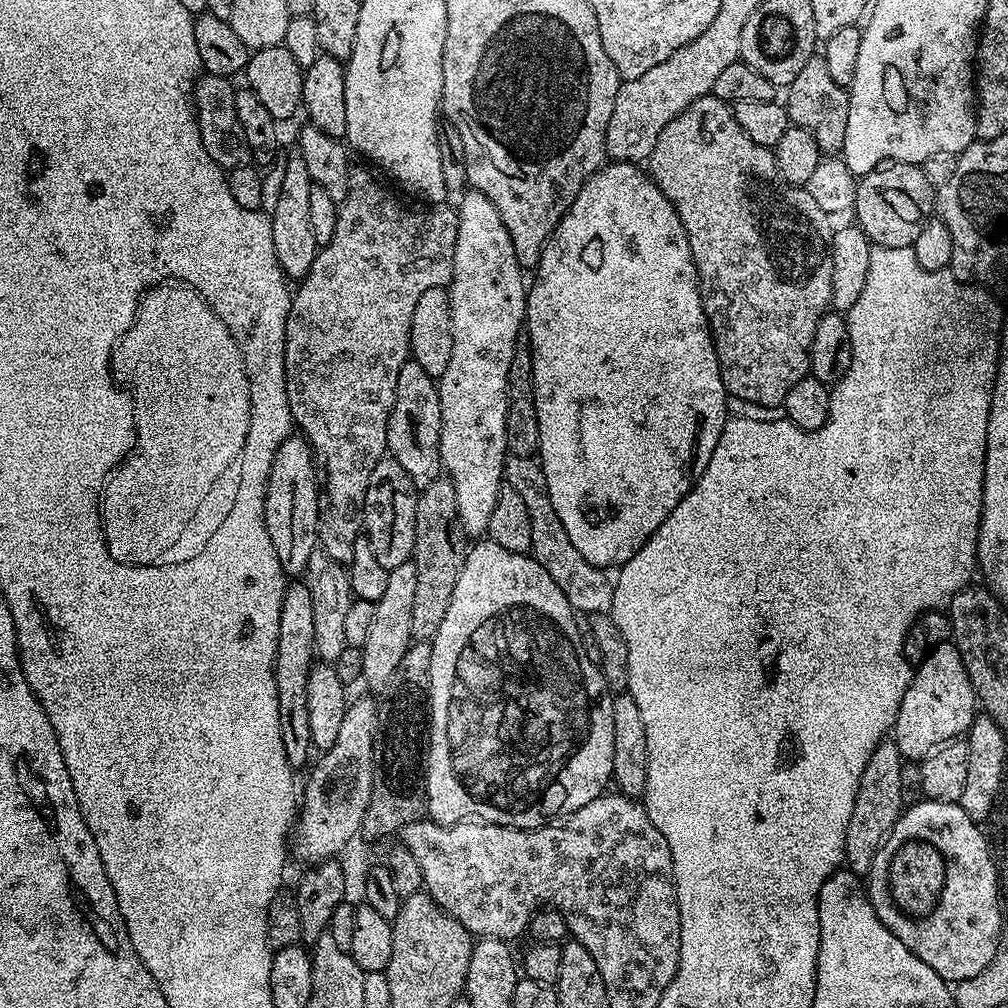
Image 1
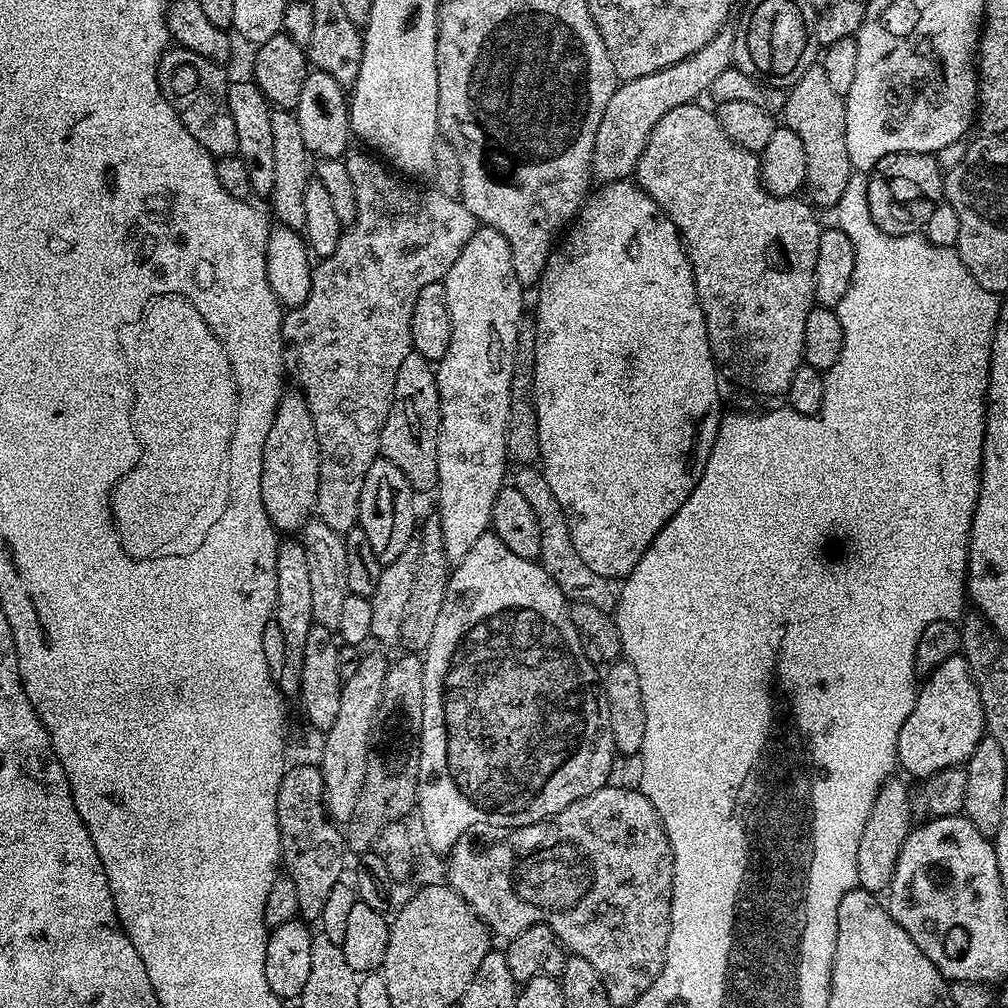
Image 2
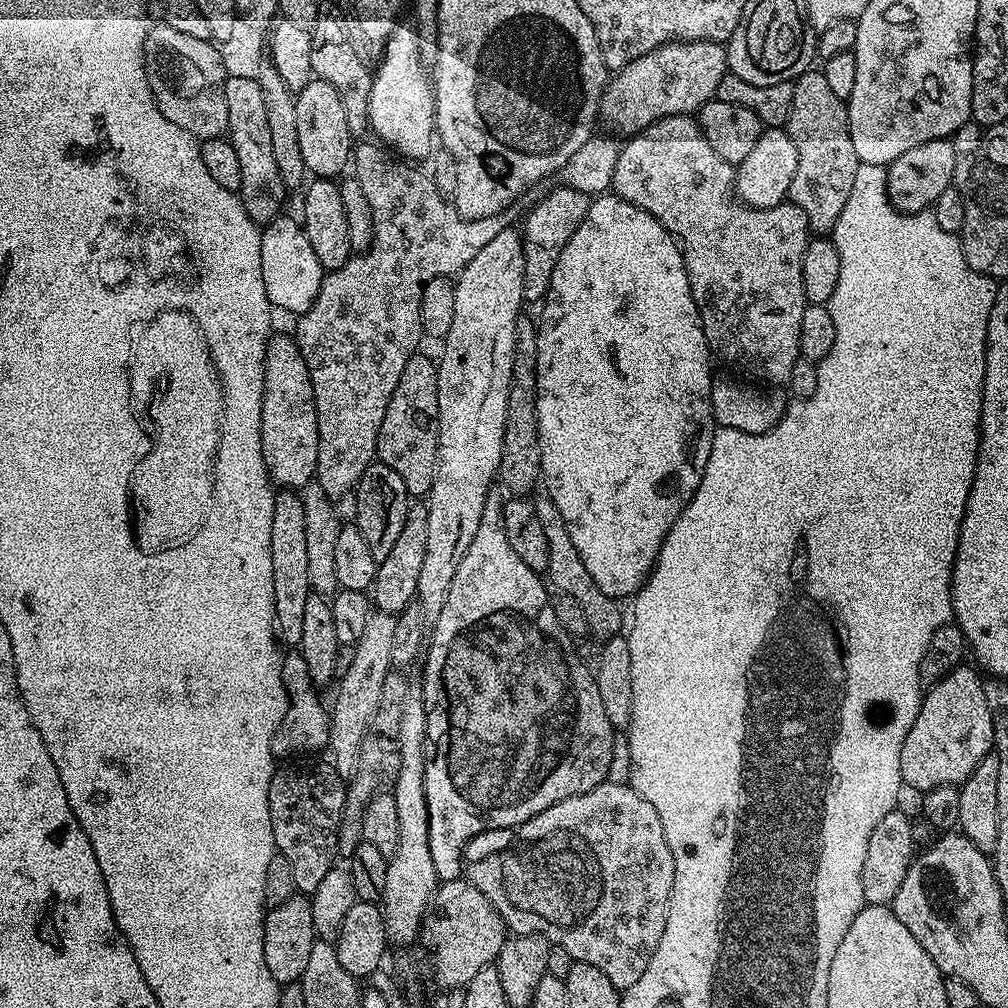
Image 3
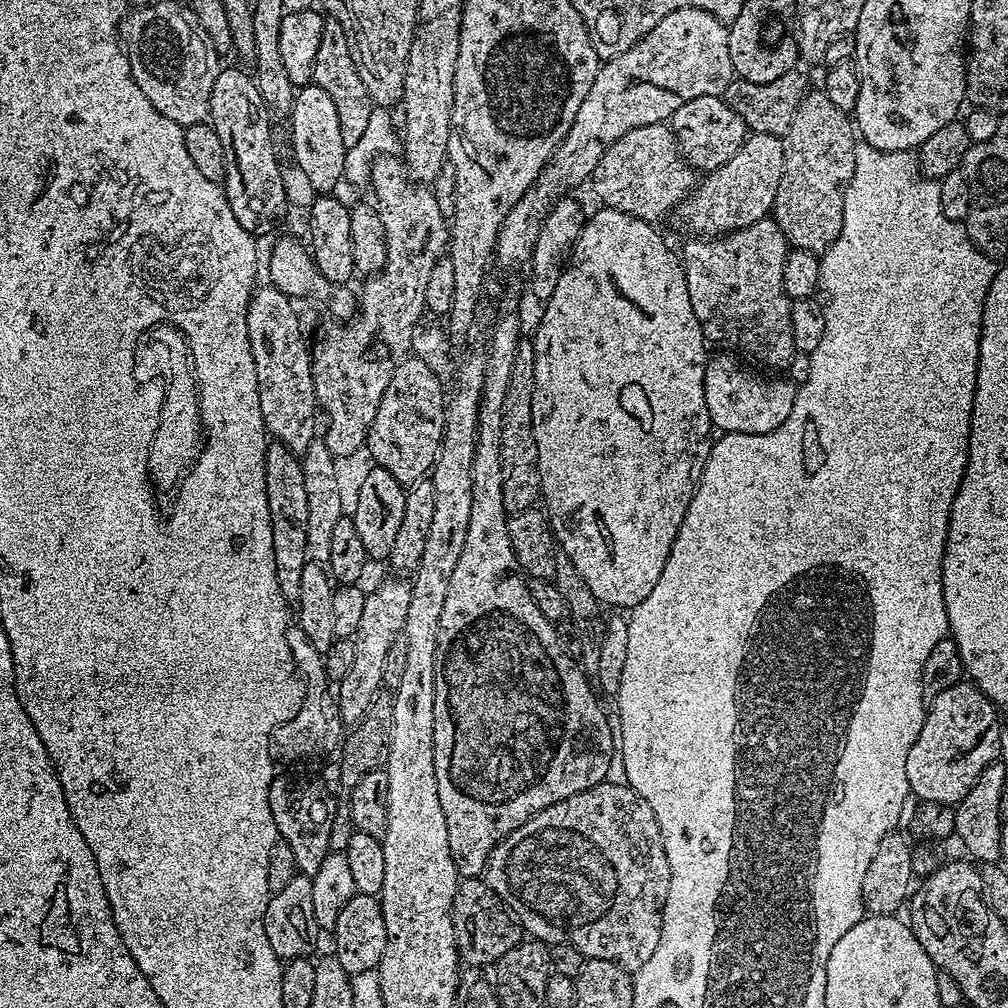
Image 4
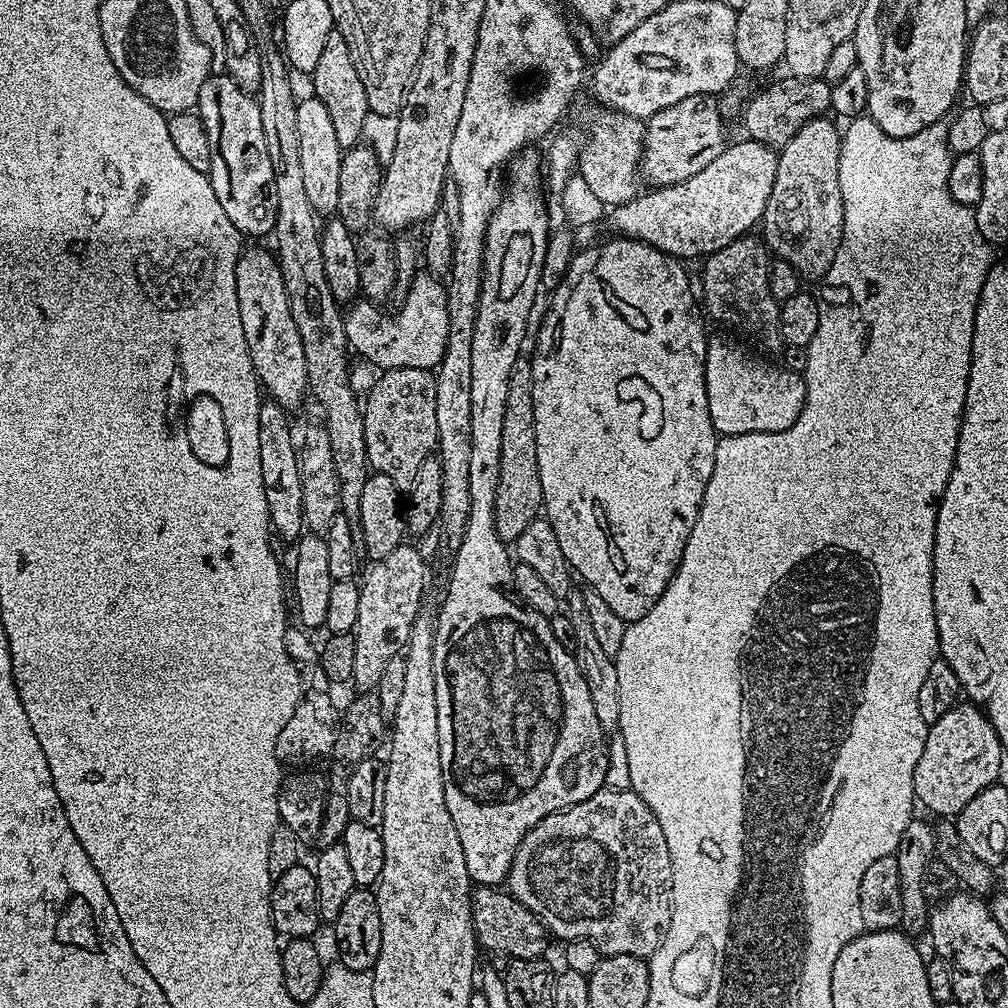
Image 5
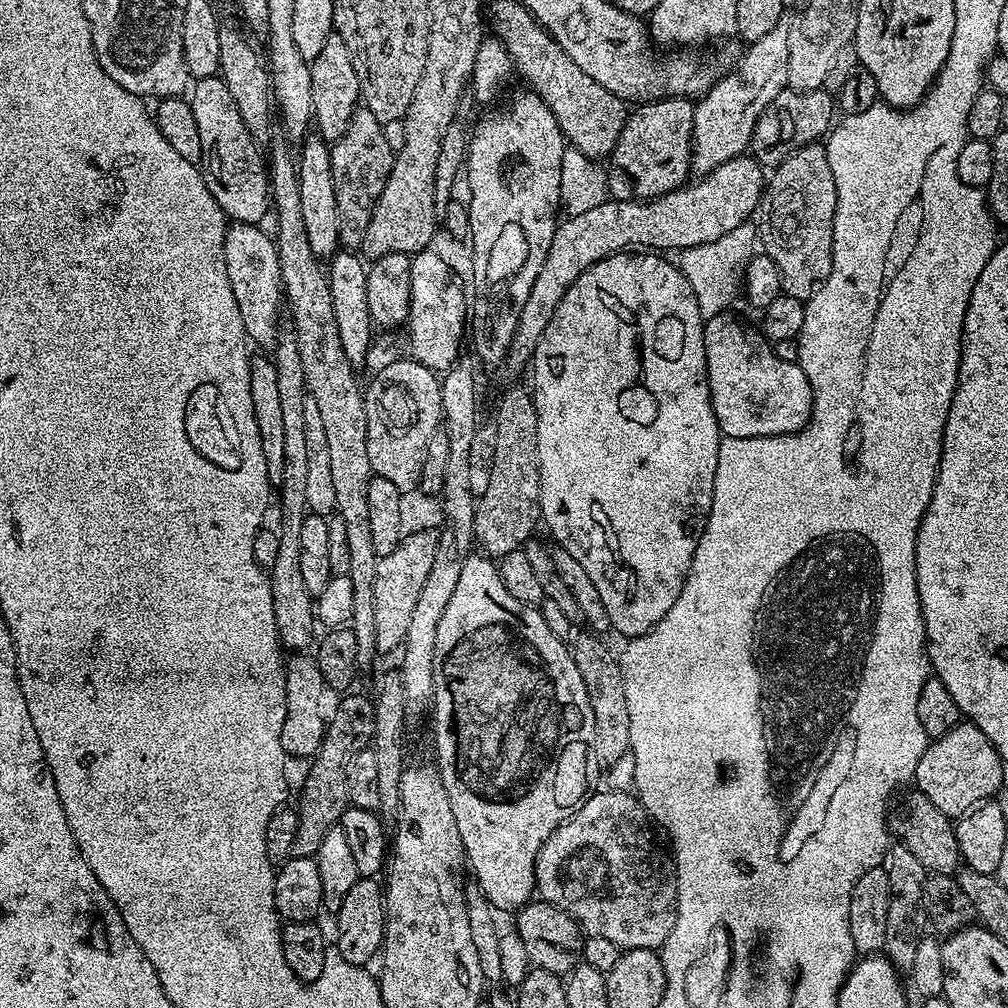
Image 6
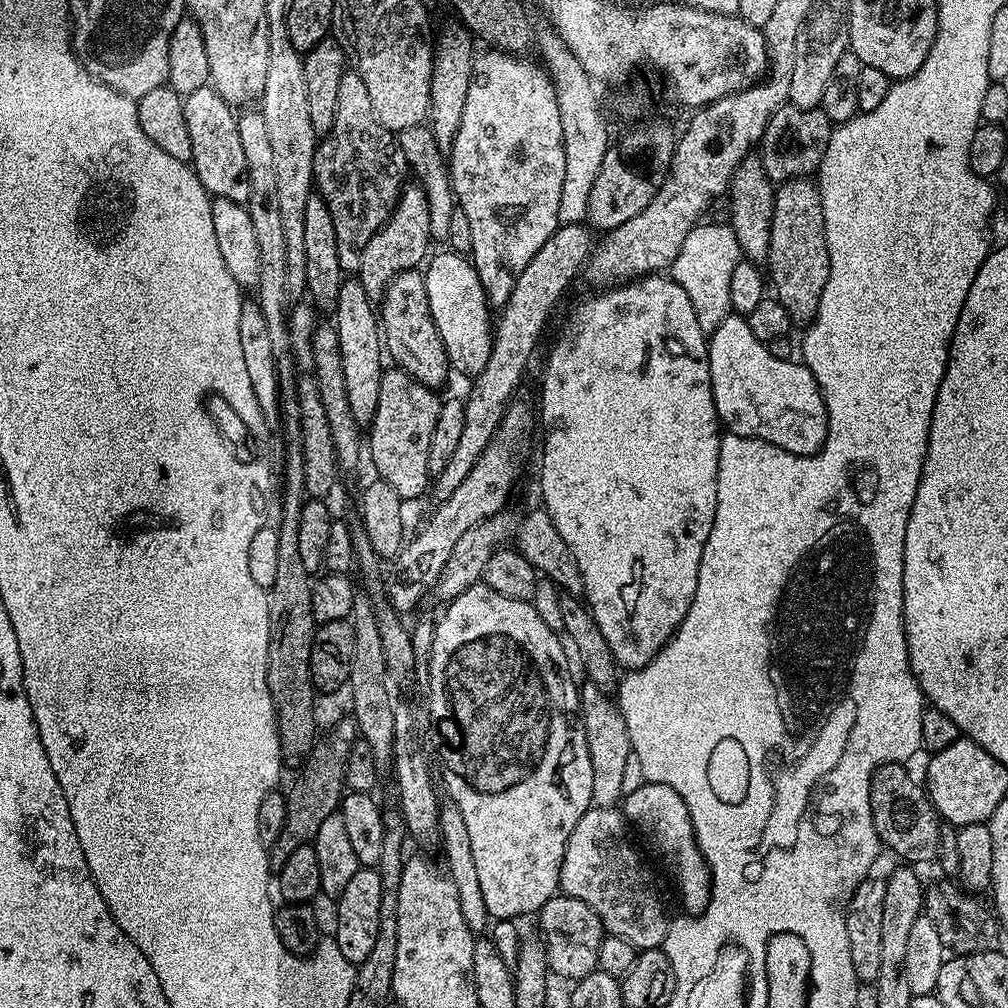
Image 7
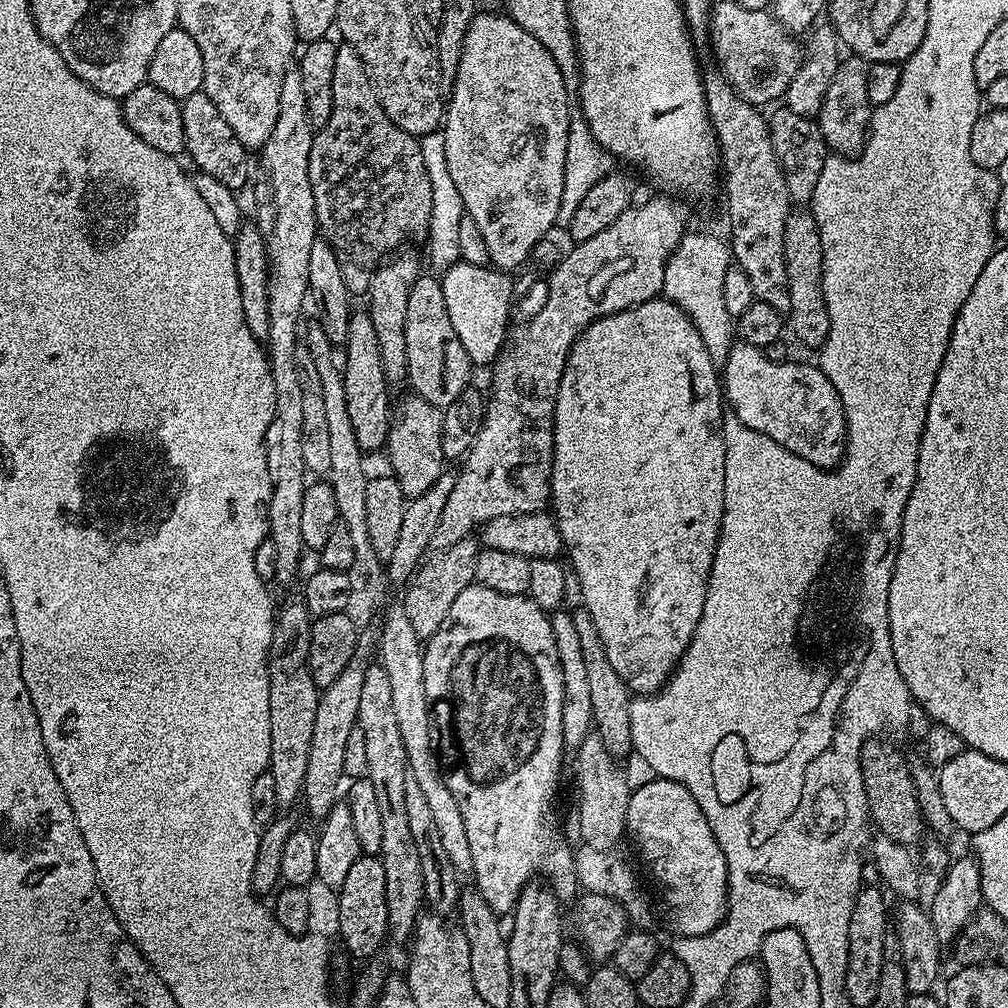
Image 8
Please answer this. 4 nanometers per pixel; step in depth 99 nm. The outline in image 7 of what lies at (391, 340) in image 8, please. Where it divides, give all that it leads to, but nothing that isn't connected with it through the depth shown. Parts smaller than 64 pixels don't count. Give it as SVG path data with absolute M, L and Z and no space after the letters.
M409 183L397 198L387 222L373 234L370 242L366 242L366 246L360 252L358 279L362 286L366 286L366 294L370 294L374 302L379 301L394 277L411 268L420 268L429 255L428 244L430 245L431 240L428 199L419 183Z

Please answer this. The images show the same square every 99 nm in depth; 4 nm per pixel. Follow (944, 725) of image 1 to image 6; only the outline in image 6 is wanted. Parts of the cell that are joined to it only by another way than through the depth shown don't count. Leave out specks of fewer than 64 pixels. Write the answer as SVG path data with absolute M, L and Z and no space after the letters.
M961 722L950 730L950 734L929 743L916 767L914 784L930 802L934 802L934 806L938 806L938 810L942 810L942 814L959 818L977 804L991 801L1001 791L1004 768L1005 761L1000 759L986 734L970 722Z

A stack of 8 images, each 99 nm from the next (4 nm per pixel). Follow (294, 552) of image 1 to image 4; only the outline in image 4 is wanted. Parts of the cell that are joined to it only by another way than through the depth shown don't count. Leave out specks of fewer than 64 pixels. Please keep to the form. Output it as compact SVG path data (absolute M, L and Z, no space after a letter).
M260 286L253 291L246 314L246 324L250 330L250 350L254 354L254 362L258 370L258 398L262 406L262 418L269 437L275 443L286 446L297 454L303 454L310 446L310 442L318 436L318 428L316 432L318 405L312 377L310 344L307 339L304 341L304 332L300 329L299 318L296 317L297 305L279 289L273 286L265 287Z

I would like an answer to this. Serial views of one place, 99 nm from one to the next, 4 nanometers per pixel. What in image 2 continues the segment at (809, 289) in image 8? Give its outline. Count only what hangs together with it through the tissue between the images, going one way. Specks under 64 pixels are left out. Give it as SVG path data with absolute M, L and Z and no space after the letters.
M813 66L787 89L788 97L782 113L783 123L802 138L806 150L806 196L817 209L835 209L846 182L850 182L854 171L850 154L846 150L846 106L845 97L834 94L822 66Z

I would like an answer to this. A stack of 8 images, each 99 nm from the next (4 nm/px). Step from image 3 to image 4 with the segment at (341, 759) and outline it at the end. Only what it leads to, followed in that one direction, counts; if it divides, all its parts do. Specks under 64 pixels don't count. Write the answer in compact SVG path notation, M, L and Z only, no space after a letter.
M396 579L400 580L382 581L373 592L369 591L366 595L366 607L364 607L362 619L354 637L356 642L354 663L350 666L350 674L346 674L346 678L342 678L338 682L338 688L340 688L340 700L338 699L339 719L345 725L355 726L359 724L363 720L366 710L370 710L370 702L374 702L377 692L381 691L382 688L382 665L386 659L386 654L390 650L390 646L394 646L394 642L401 639L406 622L406 609L410 606L412 586L407 579Z

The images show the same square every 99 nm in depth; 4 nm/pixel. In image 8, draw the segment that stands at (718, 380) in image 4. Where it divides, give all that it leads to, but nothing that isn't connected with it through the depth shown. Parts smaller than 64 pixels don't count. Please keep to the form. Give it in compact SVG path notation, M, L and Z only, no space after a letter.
M743 342L733 343L728 357L724 359L722 365L722 396L726 401L727 407L730 409L731 415L737 416L742 424L745 424L750 431L757 437L763 438L765 441L782 446L784 451L789 456L797 456L798 458L812 464L817 470L832 470L839 465L840 461L844 459L844 450L846 447L846 437L848 431L846 430L844 411L842 404L838 398L838 394L834 390L834 386L830 382L830 378L826 378L826 374L815 363L812 364L792 364L793 362L770 362L764 357L761 349L754 347L752 344L745 344Z

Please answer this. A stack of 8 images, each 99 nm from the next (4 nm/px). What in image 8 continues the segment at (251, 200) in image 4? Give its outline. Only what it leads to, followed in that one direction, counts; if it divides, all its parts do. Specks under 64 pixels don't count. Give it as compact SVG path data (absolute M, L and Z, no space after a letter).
M203 90L190 94L190 98L182 101L182 130L184 131L184 146L186 156L189 156L197 165L199 171L210 174L210 178L218 178L222 186L233 190L240 187L248 180L248 156L244 144L238 142L234 130L226 126L226 118L218 114L218 106L210 102L210 98Z

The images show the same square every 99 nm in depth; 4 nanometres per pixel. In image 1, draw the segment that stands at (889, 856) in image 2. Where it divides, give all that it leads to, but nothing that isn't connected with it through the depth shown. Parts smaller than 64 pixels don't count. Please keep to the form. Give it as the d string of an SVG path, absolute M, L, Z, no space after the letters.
M885 738L866 762L866 770L862 774L862 782L858 786L858 794L854 802L854 814L850 818L850 826L846 826L846 846L844 858L849 872L866 874L872 868L876 851L884 843L890 829L896 825L900 813L906 805L901 797L899 772L905 761L902 759L895 739Z

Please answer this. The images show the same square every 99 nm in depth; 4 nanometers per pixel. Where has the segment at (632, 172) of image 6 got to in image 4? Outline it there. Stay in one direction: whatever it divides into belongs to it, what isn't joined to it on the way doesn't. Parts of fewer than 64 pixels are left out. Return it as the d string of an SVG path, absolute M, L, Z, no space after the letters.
M703 96L686 102L674 110L670 127L688 163L705 173L730 162L750 135L748 124L719 96Z

